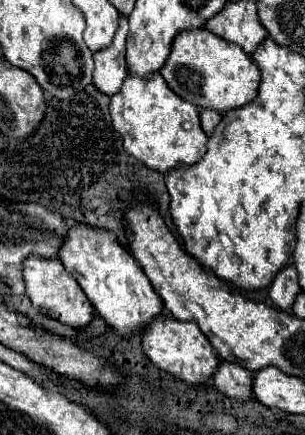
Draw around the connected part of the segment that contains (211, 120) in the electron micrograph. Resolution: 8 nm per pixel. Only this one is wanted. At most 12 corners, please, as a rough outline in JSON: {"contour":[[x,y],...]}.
{"contour":[[202,109],[202,129],[212,133],[220,123],[222,115],[212,109]]}

